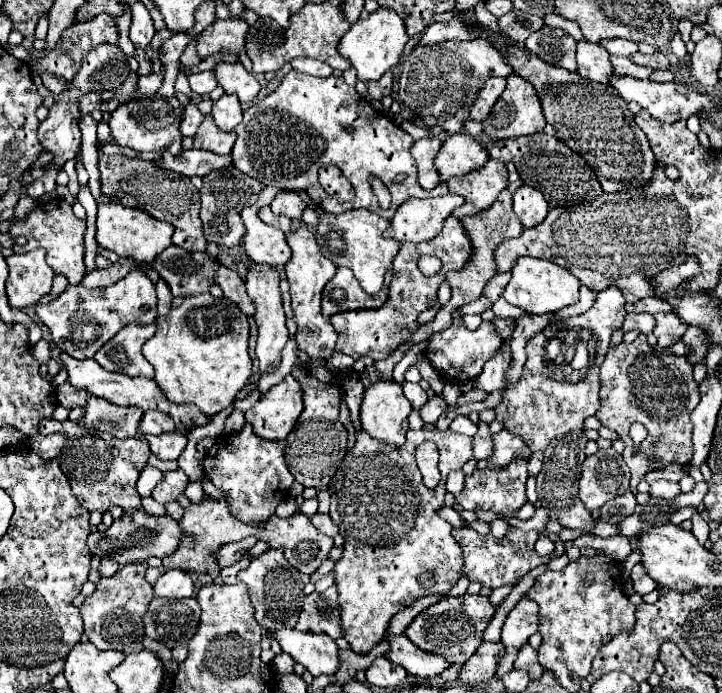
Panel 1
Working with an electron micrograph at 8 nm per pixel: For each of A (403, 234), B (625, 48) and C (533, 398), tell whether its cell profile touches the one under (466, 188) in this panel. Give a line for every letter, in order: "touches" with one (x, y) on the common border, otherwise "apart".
A: touches (461, 196)
B: apart
C: apart

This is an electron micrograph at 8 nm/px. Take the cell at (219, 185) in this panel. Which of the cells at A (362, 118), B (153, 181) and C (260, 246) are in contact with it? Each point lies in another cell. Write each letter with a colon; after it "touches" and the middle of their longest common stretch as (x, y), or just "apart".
A: touches (251, 177)
B: touches (200, 218)
C: touches (243, 221)

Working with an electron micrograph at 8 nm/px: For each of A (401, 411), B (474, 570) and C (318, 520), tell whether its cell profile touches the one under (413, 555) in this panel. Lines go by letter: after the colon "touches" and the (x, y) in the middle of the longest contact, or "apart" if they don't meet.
A: touches (384, 442)
B: touches (460, 550)
C: touches (334, 522)

